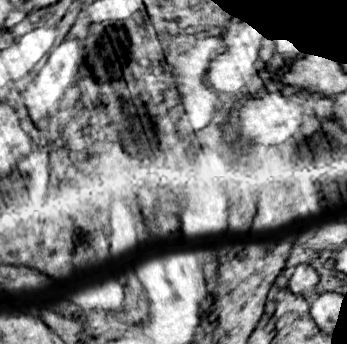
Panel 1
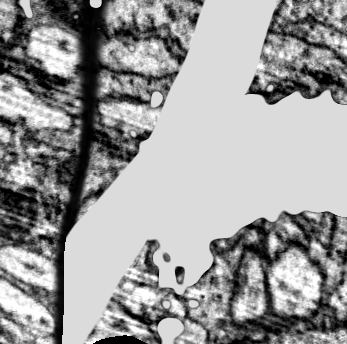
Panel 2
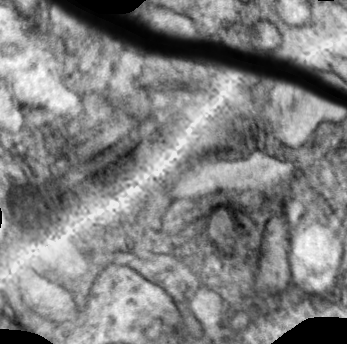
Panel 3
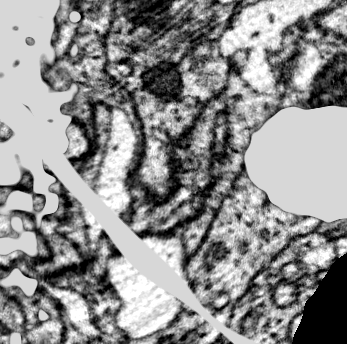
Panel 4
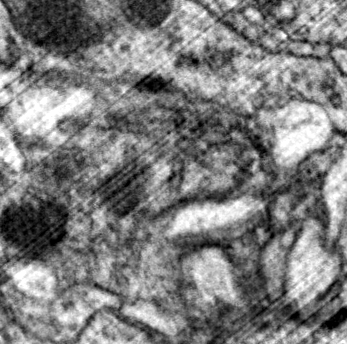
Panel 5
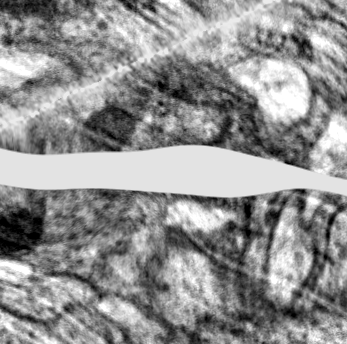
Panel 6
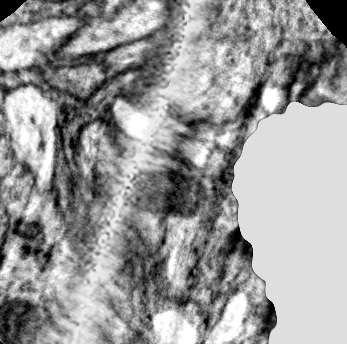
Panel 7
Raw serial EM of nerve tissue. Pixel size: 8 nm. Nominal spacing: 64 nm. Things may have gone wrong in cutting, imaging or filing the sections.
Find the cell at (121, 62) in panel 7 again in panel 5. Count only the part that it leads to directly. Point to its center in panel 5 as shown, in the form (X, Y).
(273, 258)

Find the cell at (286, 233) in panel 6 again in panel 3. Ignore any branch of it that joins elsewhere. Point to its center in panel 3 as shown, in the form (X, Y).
(316, 250)

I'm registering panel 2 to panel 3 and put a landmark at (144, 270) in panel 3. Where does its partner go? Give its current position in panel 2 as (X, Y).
(129, 304)

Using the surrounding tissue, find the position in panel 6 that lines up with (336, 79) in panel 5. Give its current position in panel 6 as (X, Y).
(306, 23)

